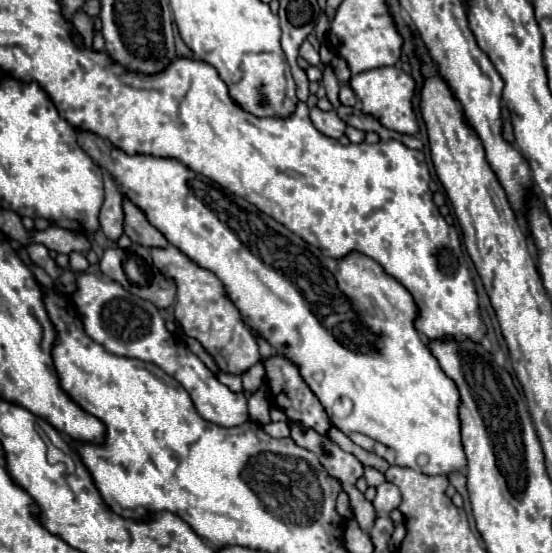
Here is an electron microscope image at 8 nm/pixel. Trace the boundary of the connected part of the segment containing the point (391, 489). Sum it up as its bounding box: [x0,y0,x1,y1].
[374,482,402,512]

